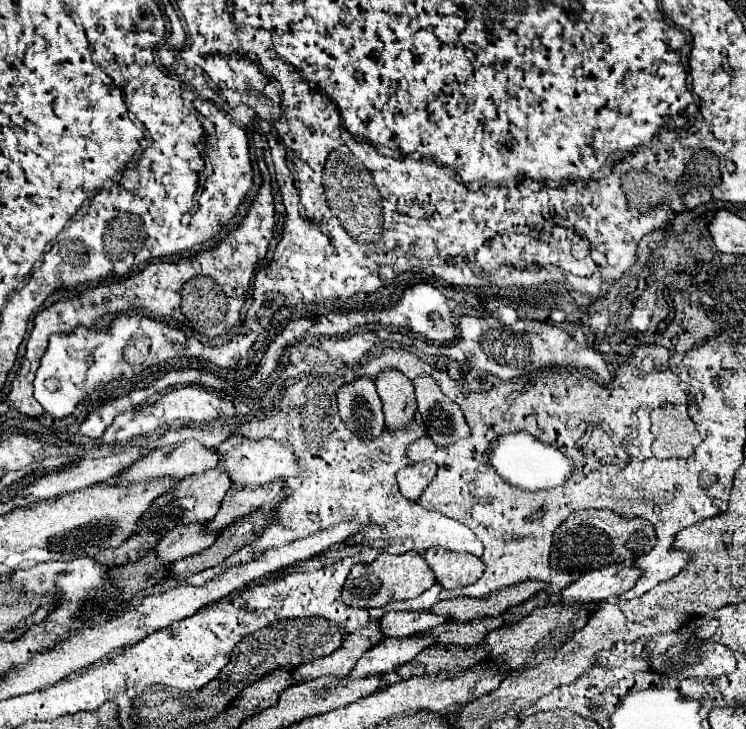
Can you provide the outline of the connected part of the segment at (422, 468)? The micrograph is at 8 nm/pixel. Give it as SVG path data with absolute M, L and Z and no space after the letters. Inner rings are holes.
M417 462L399 470L397 482L399 482L401 494L407 500L417 502L423 490L427 488L427 484L431 484L431 480L435 478L435 472L437 472L437 466L433 462Z

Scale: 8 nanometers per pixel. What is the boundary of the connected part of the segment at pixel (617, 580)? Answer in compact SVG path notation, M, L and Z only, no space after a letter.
M609 564L599 570L587 572L573 584L561 590L563 604L601 604L611 596L621 596L629 588L633 588L635 580L639 578L639 570L635 566L619 566Z

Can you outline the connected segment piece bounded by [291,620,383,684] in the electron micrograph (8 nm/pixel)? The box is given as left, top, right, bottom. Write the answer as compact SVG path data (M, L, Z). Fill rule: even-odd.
M373 620L367 626L361 626L359 630L349 634L343 644L329 656L295 668L291 672L291 680L293 684L299 684L303 680L315 680L315 676L347 676L355 662L363 656L363 652L367 652L373 644L379 644L381 640L383 636L379 632L379 622Z

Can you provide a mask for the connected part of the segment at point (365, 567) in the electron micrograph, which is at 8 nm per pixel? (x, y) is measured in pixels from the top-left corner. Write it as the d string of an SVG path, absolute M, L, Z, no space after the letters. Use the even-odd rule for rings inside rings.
M411 550L401 556L393 556L383 552L371 564L355 564L351 574L343 584L343 602L353 608L379 608L395 600L411 600L429 590L435 584L435 576L427 566L425 558Z

